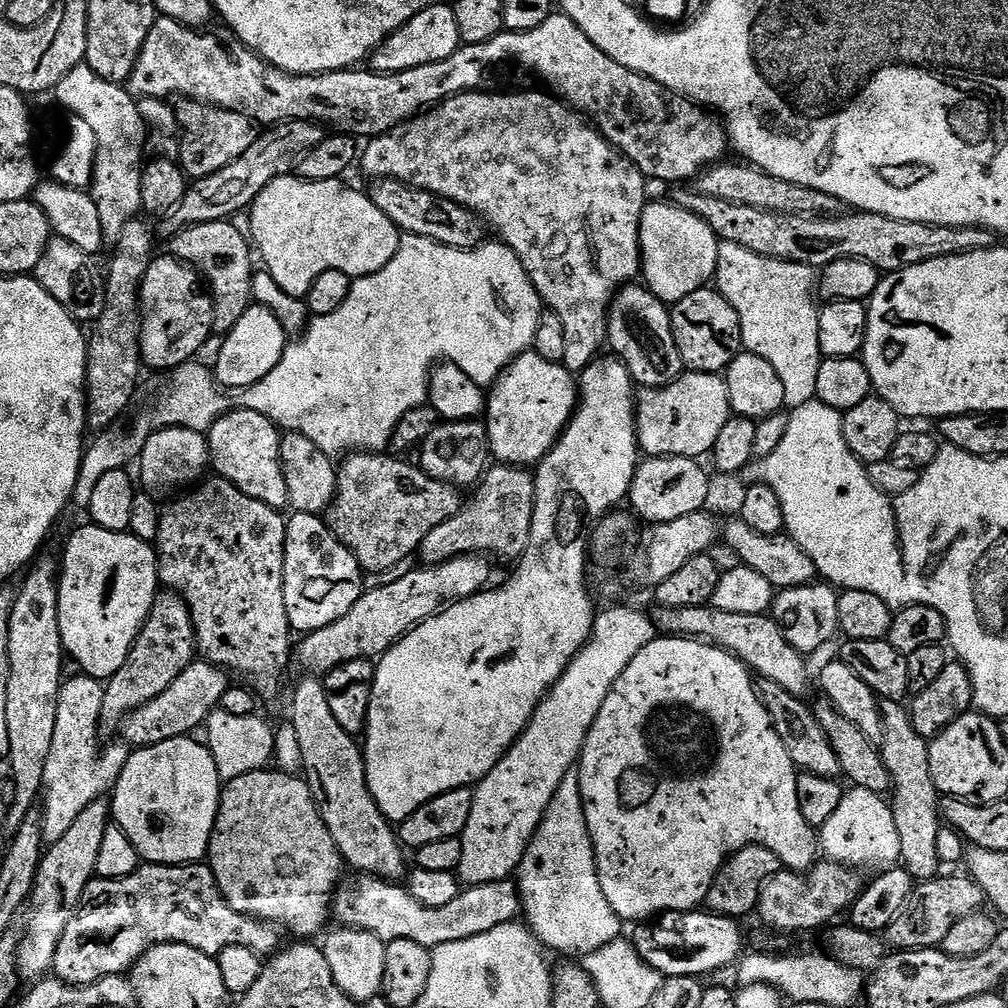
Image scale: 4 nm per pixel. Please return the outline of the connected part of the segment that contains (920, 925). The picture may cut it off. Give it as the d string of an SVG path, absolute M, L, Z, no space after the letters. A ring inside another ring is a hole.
M940 874L933 880L923 881L913 891L912 899L894 918L894 922L890 922L890 926L884 929L882 936L887 947L901 952L941 947L946 934L950 934L950 929L955 924L962 922L962 918L981 911L986 904L982 886L978 886L971 875L963 875Z

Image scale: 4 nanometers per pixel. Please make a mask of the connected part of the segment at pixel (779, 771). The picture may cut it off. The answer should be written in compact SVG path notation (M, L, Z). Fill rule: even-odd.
M661 635L642 650L638 650L634 662L630 662L630 666L622 670L622 678L618 678L610 694L606 694L606 702L602 702L602 710L598 710L594 726L590 726L590 734L580 752L578 771L586 822L596 851L598 882L602 882L602 894L606 894L606 902L614 906L621 921L648 922L657 914L699 909L707 901L708 891L721 863L751 844L761 844L766 846L766 850L774 850L781 865L790 872L805 873L817 863L818 832L802 818L802 806L798 806L796 763L792 761L790 754L786 754L782 738L778 738L778 734L772 729L772 719L760 700L753 673L736 653L729 652L726 648L704 644L700 640L690 640L686 636Z

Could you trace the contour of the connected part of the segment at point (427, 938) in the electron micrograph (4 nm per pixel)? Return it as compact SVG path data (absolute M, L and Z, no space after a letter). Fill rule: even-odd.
M360 874L355 878L353 884L345 883L334 897L335 919L337 916L345 928L361 928L385 942L409 940L434 949L446 946L446 942L462 942L498 930L498 926L513 923L522 912L520 885L512 878L465 887L458 898L446 902L446 906L426 906L418 902L407 887L381 880L378 876Z

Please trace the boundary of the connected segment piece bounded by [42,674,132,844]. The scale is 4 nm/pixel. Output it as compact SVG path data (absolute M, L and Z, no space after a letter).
M76 674L76 677L69 677L61 684L53 741L43 774L42 811L45 843L53 844L62 838L86 806L103 799L115 789L117 780L131 756L131 747L124 742L120 742L116 752L108 752L104 756L100 754L96 736L98 730L100 731L104 697L104 684L92 676Z

